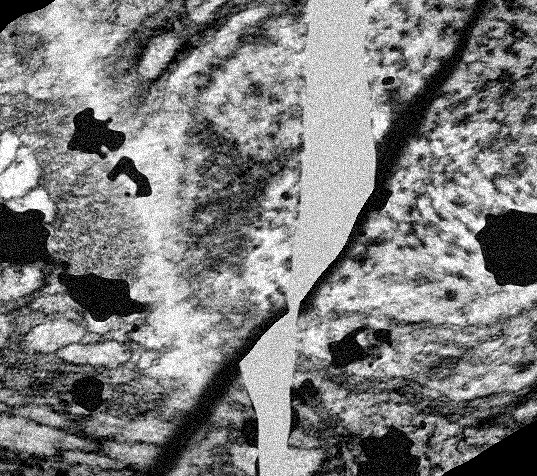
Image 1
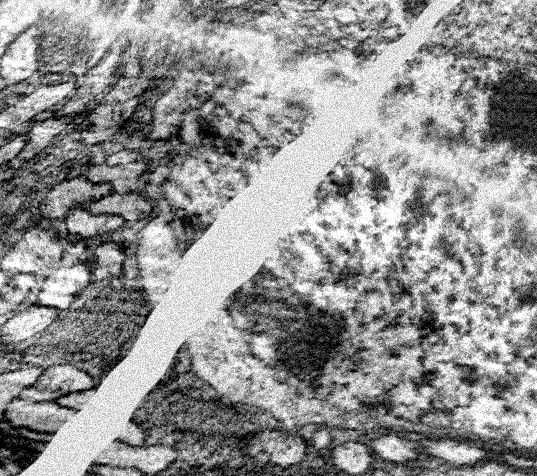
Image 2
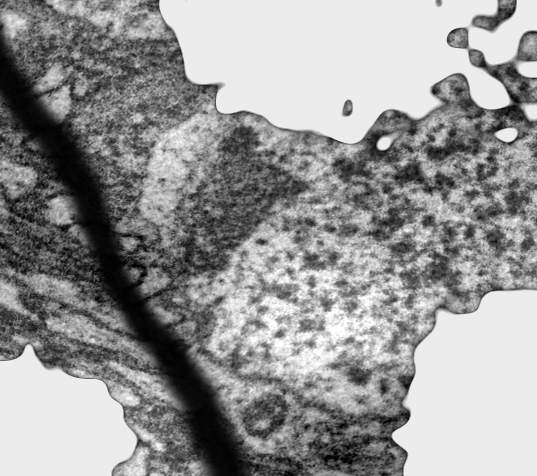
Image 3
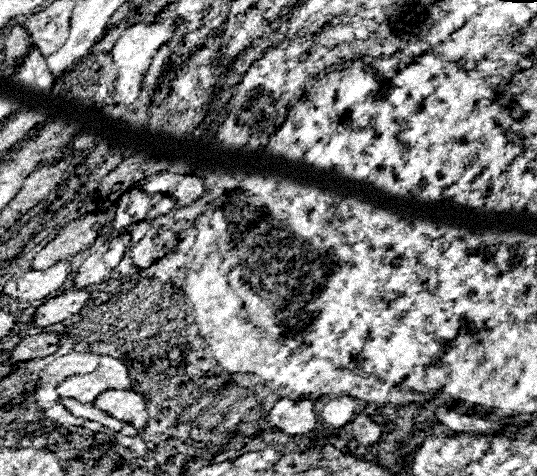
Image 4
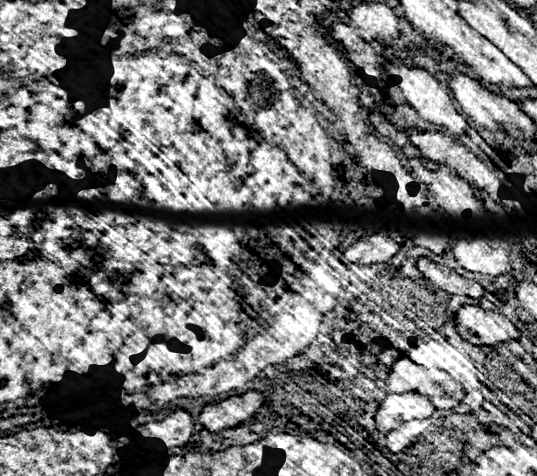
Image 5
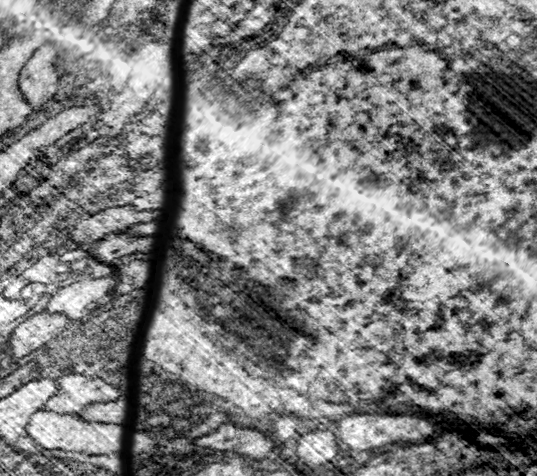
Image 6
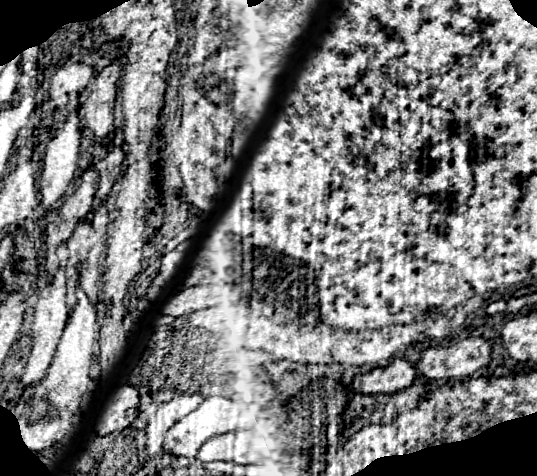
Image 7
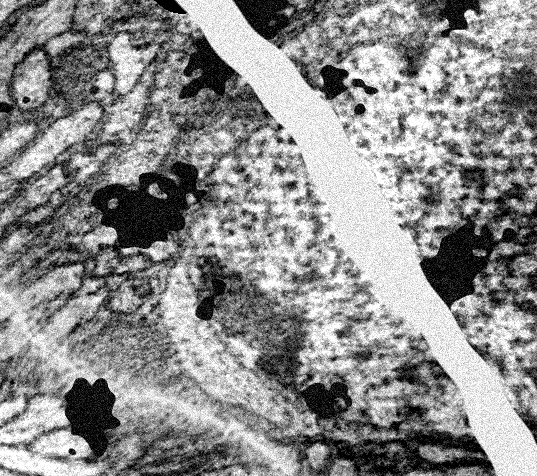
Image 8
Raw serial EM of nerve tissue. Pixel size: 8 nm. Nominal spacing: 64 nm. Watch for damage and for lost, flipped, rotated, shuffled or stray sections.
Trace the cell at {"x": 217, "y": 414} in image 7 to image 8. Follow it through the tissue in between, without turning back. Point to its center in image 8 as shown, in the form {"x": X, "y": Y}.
{"x": 42, "y": 415}

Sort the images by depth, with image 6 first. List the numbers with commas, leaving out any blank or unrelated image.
6, 2, 8, 4, 3, 1, 5, 7

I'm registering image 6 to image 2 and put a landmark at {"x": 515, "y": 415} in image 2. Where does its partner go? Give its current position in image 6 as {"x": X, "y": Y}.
{"x": 478, "y": 389}

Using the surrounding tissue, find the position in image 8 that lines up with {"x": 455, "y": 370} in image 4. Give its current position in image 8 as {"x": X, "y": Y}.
{"x": 440, "y": 408}

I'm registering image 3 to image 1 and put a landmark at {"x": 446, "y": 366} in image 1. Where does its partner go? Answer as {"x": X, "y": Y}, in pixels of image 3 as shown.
{"x": 342, "y": 460}

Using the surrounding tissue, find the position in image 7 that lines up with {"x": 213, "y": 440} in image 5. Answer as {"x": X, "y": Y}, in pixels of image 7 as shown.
{"x": 415, "y": 396}

